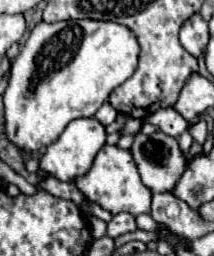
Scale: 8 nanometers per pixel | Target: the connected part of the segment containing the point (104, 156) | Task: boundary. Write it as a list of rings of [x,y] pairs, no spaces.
[[[103,146],[99,150],[89,174],[79,178],[75,184],[91,202],[99,204],[103,210],[109,210],[113,216],[119,212],[129,212],[131,216],[151,212],[153,192],[141,182],[141,176],[135,168],[135,162],[131,160],[129,150],[119,150],[117,146]]]

